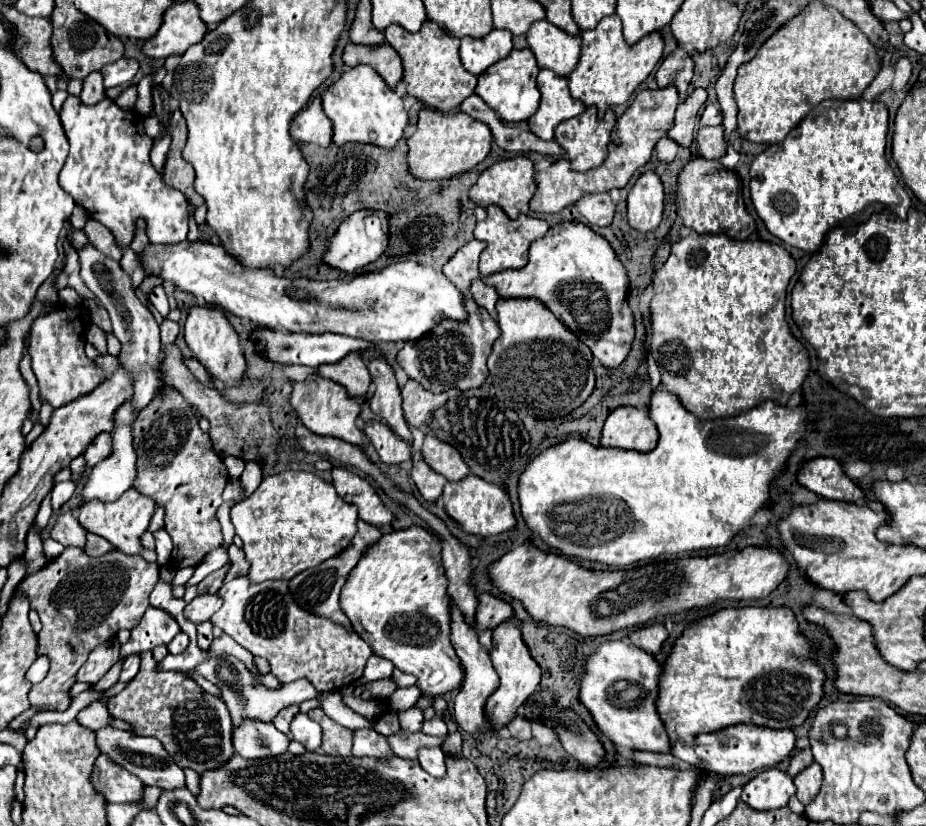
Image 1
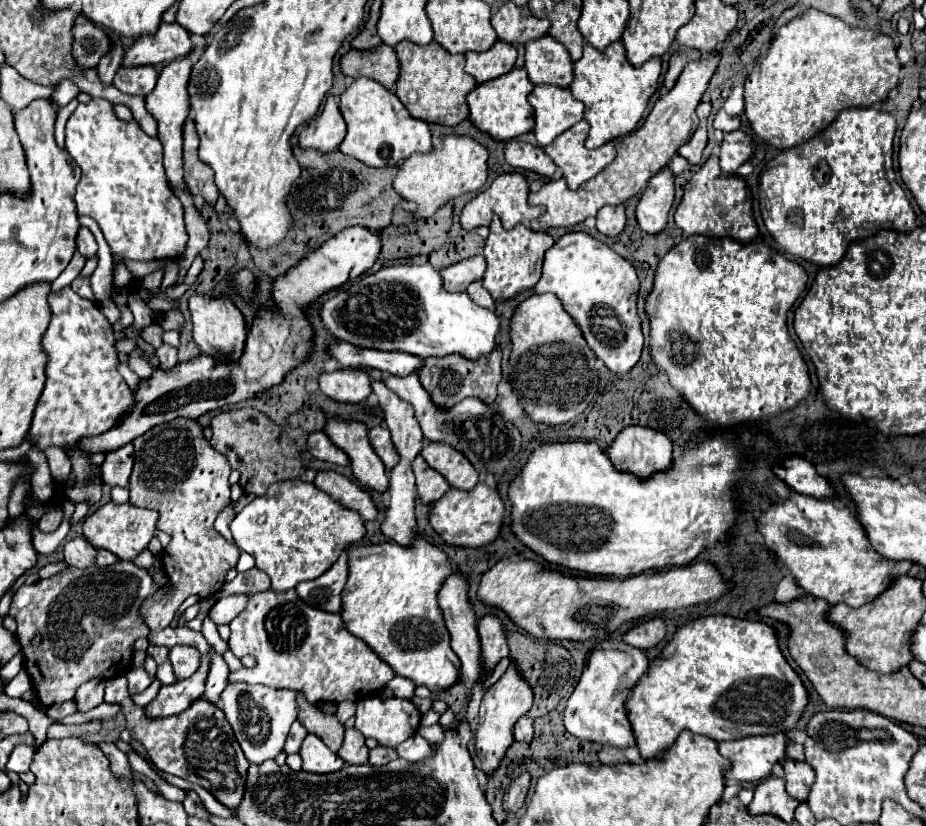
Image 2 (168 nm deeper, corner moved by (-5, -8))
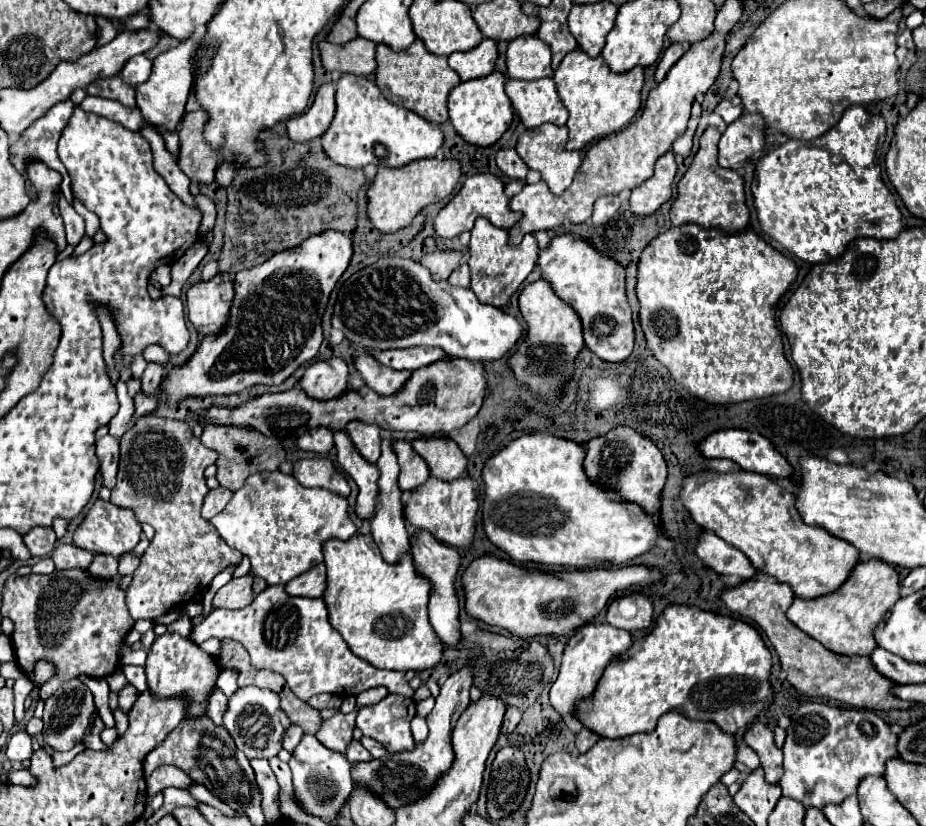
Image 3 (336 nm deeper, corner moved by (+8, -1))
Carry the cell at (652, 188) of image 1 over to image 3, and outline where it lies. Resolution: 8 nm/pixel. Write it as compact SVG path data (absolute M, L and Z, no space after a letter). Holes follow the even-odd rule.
M668 151L656 161L654 175L642 185L632 189L630 211L640 217L652 215L660 205L664 205L672 197L674 175L676 175L676 161L674 161L674 153Z

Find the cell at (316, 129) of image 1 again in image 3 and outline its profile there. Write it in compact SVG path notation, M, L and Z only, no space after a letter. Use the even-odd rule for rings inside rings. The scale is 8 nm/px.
M326 83L318 87L312 107L288 121L288 137L292 141L310 141L320 137L334 119L334 85Z

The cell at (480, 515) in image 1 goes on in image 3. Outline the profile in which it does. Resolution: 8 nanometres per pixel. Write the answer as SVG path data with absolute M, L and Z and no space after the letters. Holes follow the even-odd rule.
M468 475L458 477L456 481L440 481L430 477L426 485L420 485L406 503L406 517L418 529L430 531L440 543L450 547L470 547L476 531L476 513L478 513L478 483Z

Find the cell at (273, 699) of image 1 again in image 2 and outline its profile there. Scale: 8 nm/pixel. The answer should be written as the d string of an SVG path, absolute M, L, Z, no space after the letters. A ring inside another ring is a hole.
M229 682L221 692L221 704L217 704L231 724L241 750L249 762L261 764L267 758L277 756L283 750L289 726L297 718L297 690L275 690L261 684Z

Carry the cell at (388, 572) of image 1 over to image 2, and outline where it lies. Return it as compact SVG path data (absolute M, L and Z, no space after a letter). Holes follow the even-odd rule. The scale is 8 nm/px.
M421 536L411 546L399 546L395 542L357 546L349 552L349 580L343 588L343 622L349 632L367 642L377 656L391 666L397 676L409 678L415 686L427 686L433 696L451 688L459 680L457 654L449 646L449 632L445 628L443 614L437 606L437 592L451 574L451 562L443 550L429 544Z

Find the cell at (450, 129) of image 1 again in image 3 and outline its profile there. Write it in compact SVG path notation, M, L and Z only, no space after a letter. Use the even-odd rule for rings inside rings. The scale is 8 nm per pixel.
M420 159L410 163L408 167L390 169L380 167L374 181L370 183L366 195L368 195L368 207L366 215L372 221L372 225L380 233L394 233L412 223L412 219L432 203L438 203L440 199L448 197L452 189L456 187L460 179L460 165L454 159Z

